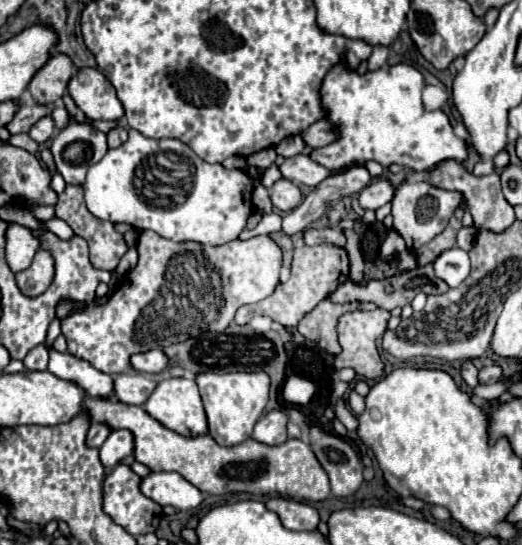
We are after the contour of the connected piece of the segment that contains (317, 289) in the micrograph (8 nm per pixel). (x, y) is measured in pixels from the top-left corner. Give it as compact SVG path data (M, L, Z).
M317 245L317 247L295 247L293 253L293 267L291 267L291 277L287 281L281 281L275 293L255 305L249 305L239 311L235 321L241 321L241 317L251 317L251 315L269 315L273 321L281 323L287 329L295 329L297 323L325 297L329 297L341 281L349 277L349 259L347 251L343 247L335 245Z

